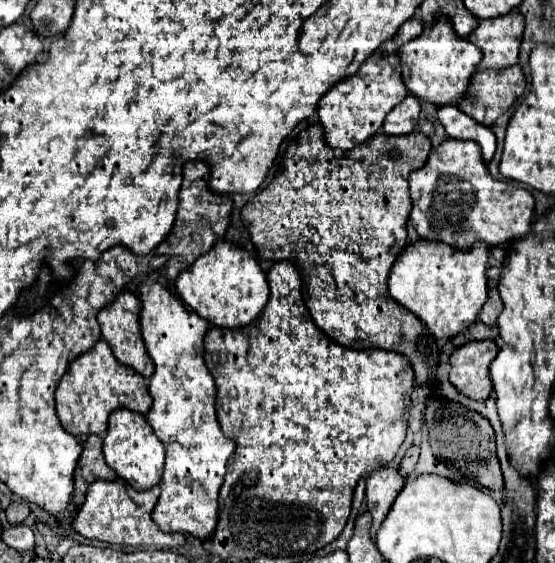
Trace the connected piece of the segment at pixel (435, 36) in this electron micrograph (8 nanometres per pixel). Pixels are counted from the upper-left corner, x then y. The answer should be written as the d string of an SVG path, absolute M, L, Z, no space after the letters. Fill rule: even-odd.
M438 18L436 24L426 26L418 38L406 42L400 48L402 78L406 88L418 100L430 102L434 106L456 106L468 96L466 92L480 58L482 50L464 38L456 38L452 24L446 18Z

